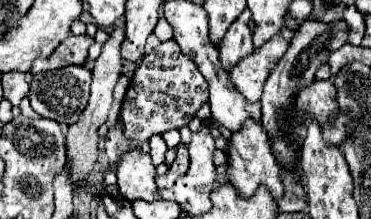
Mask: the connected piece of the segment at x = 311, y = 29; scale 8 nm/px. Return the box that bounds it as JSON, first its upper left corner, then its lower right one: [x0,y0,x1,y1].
[262,20,346,168]

